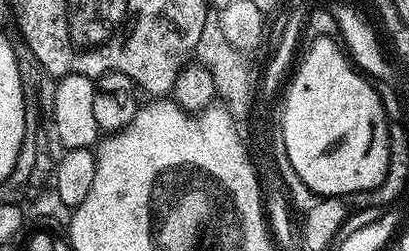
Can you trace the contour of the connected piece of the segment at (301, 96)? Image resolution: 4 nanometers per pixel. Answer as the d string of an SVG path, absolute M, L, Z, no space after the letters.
M332 43L319 44L315 51L310 51L310 59L304 60L302 75L296 76L294 91L288 95L284 145L287 146L288 161L292 161L292 169L296 169L296 173L299 177L318 195L341 195L345 197L357 191L373 191L375 187L381 185L386 176L388 165L390 164L390 141L387 114L383 107L383 96L378 96L377 93L374 92L373 85L375 86L375 84L371 82L365 74L359 73L357 70L354 70L355 72L346 71L346 63L348 64L347 56L345 54L342 54L343 56L338 55L338 50L339 48Z

